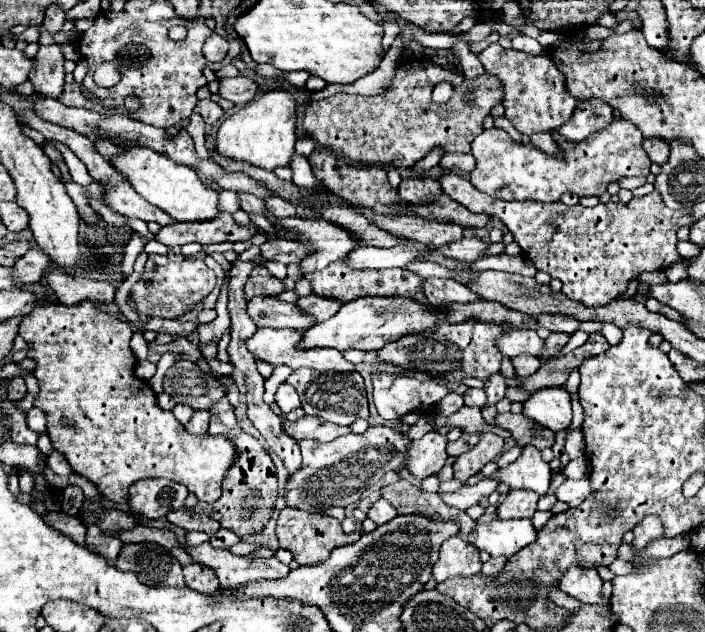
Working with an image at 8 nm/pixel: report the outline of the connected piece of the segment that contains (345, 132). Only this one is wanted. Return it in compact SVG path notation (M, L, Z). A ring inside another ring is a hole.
M419 57L401 61L395 69L393 83L375 97L337 93L321 101L311 101L303 117L303 127L315 143L353 163L409 169L437 147L445 153L469 153L471 141L483 131L483 119L501 101L503 85L495 75L485 73L467 79L461 71L455 73L453 69L435 65L429 57ZM439 81L449 81L455 87L455 95L443 105L431 101L431 89ZM467 93L473 93L473 105L463 99Z

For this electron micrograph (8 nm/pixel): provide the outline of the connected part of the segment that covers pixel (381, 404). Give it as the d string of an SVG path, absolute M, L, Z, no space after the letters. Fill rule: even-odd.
M387 373L373 377L373 401L385 420L397 420L418 409L435 409L447 391L445 385L433 381L393 377Z

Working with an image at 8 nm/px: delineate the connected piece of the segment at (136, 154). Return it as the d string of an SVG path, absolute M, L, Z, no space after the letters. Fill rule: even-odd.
M125 147L129 155L123 155L117 159L117 171L129 179L133 189L151 205L163 209L169 213L175 221L209 221L219 217L219 189L213 189L205 181L199 179L199 175L189 169L173 163L171 159L165 159L163 155L157 155L155 151L149 151L147 147Z

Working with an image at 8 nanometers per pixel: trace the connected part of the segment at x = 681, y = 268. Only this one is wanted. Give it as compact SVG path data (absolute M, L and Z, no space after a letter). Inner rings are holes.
M689 261L675 263L675 265L667 267L667 269L665 269L665 275L667 275L667 279L669 279L671 283L679 283L679 281L683 281L683 279L685 279L685 267L687 267L687 265L689 265Z

